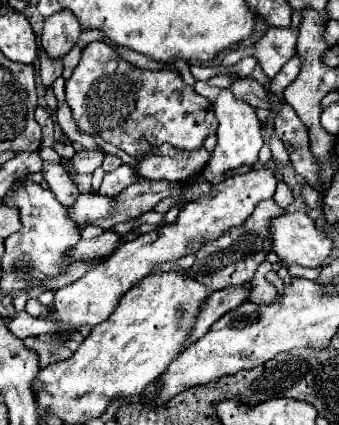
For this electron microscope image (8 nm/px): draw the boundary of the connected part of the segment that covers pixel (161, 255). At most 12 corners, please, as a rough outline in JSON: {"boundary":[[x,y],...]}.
{"boundary":[[269,167],[227,177],[175,225],[119,245],[59,289],[51,313],[73,333],[99,325],[157,263],[195,253],[275,195]]}

